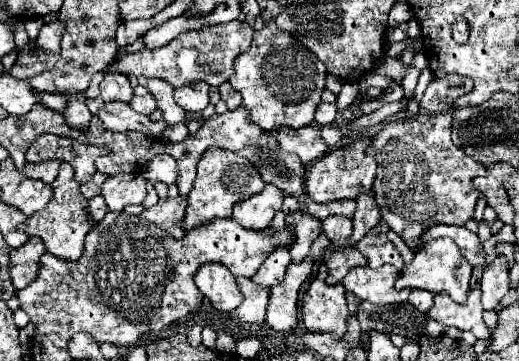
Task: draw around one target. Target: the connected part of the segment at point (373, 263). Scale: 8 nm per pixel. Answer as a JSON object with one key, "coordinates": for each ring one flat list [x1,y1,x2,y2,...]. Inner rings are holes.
{"coordinates":[[385,221,381,222,376,228,371,230,371,235,365,235,355,245,369,259,369,267,373,267,373,269,379,269,385,263,389,263,389,265,393,265,397,269,403,267,401,255,399,255,397,247,389,241,387,231,389,231,387,223]]}

